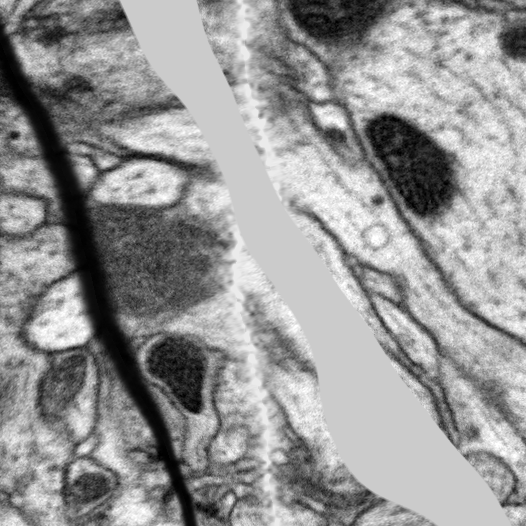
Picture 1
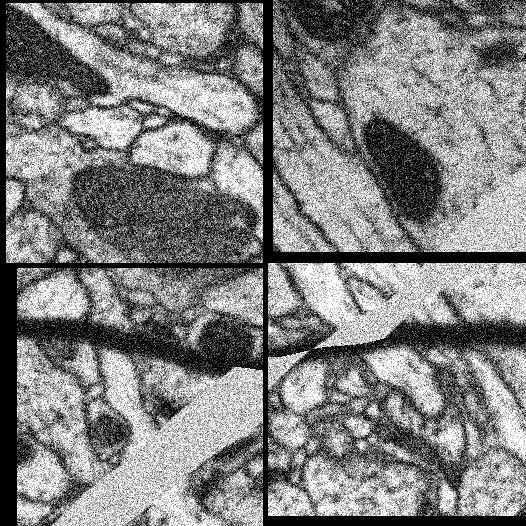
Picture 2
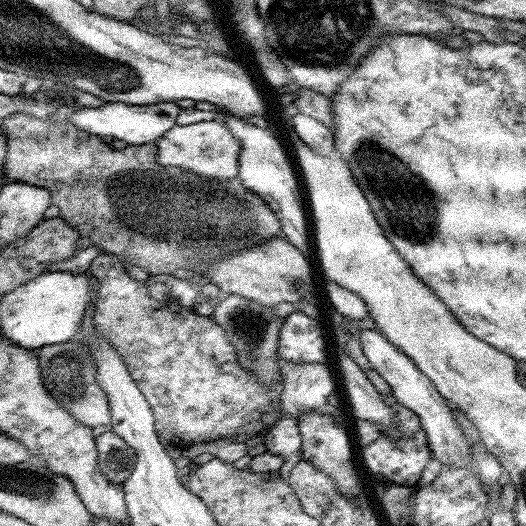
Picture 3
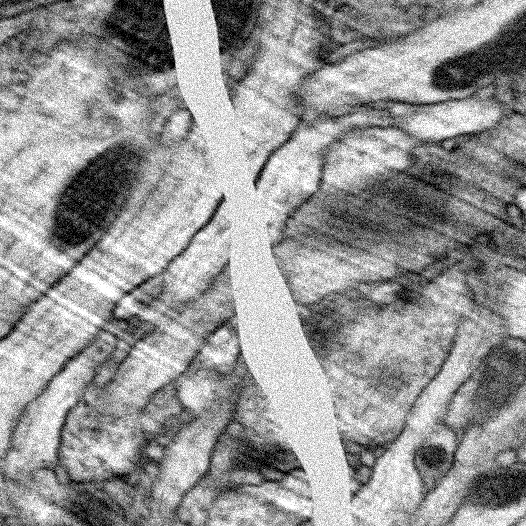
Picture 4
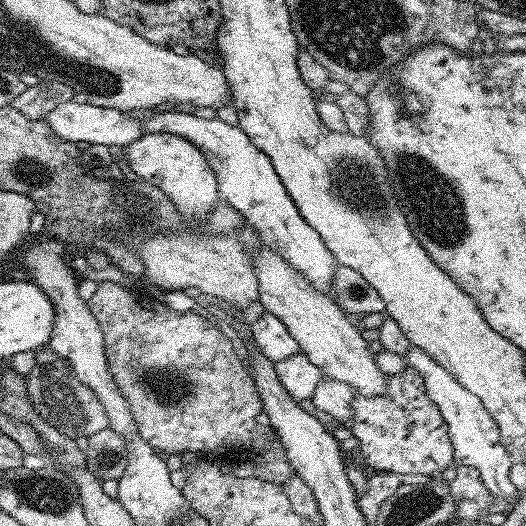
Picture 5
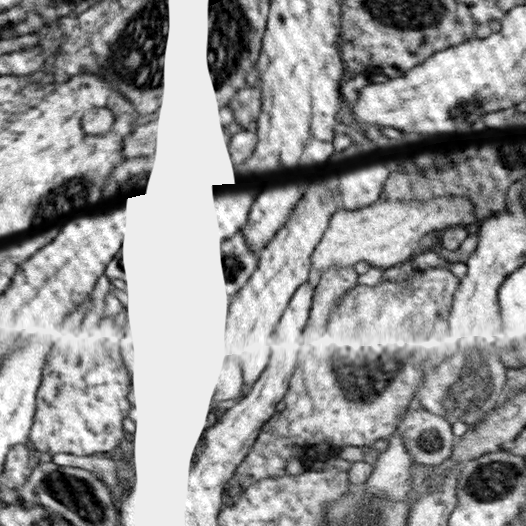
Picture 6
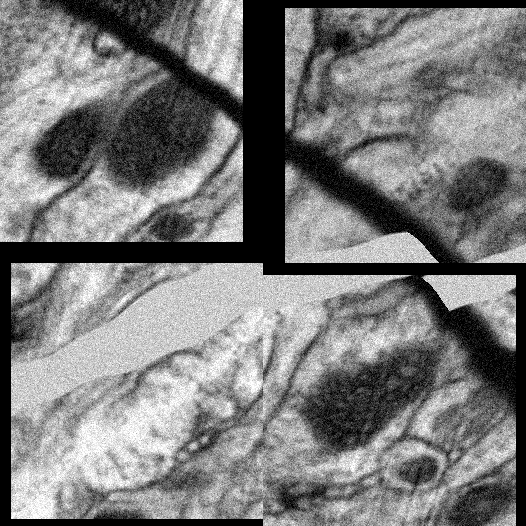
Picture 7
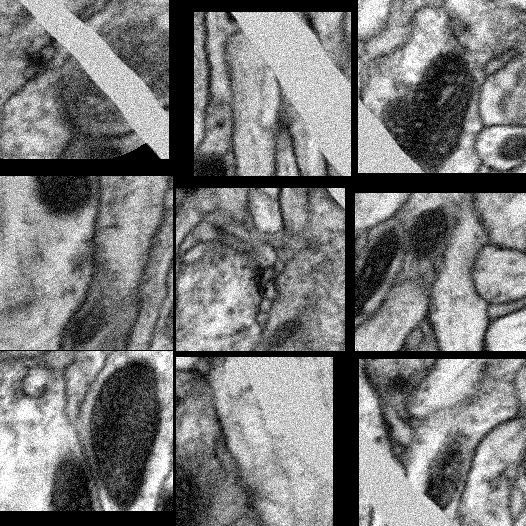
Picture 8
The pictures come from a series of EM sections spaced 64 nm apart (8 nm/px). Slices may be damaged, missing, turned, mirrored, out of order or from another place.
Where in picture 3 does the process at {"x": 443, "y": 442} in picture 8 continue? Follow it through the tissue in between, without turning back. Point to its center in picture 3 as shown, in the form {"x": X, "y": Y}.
{"x": 266, "y": 167}

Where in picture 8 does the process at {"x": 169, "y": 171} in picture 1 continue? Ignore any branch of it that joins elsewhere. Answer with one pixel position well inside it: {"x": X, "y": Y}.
{"x": 483, "y": 509}

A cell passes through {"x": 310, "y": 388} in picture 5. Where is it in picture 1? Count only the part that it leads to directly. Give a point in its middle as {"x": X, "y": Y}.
{"x": 228, "y": 446}

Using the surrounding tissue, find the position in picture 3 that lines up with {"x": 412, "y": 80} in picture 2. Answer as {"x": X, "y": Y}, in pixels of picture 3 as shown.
{"x": 400, "y": 98}

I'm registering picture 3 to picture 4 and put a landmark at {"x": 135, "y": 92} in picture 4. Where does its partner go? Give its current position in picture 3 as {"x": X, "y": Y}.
{"x": 354, "y": 93}

